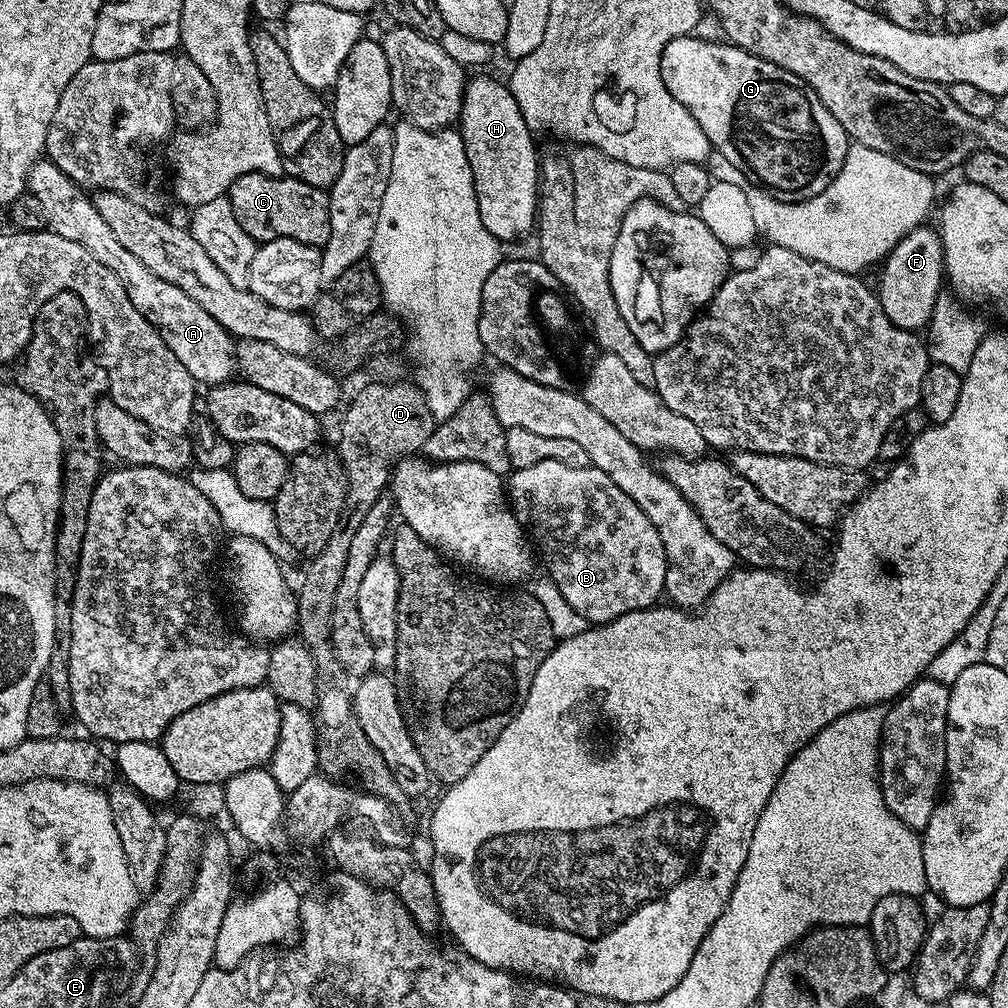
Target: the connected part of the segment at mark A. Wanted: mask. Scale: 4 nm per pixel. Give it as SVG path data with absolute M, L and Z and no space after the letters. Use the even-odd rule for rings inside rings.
M41 158L30 170L27 191L38 198L47 231L62 234L62 238L70 238L70 242L78 242L78 246L86 246L86 250L90 250L90 254L94 254L106 270L118 274L118 282L122 282L130 302L134 302L134 310L138 310L138 314L142 314L159 330L166 346L173 351L178 362L190 371L194 381L211 386L233 379L238 368L233 337L206 310L202 310L190 294L178 290L178 286L170 286L170 282L146 270L146 266L142 266L142 262L138 262L138 258L134 258L134 254L130 254L130 250L114 238L102 214L98 214L95 199L87 196L81 185L75 184L53 160Z

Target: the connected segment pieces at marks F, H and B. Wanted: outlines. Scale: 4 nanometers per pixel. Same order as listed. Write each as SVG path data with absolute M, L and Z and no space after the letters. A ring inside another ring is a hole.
M921 226L910 230L910 234L906 234L906 238L897 242L894 250L884 257L879 269L881 272L878 295L882 310L886 318L894 322L894 326L907 332L916 332L927 325L946 284L944 243L940 240L939 231L935 227L928 227Z
M476 76L464 85L462 110L458 121L460 137L466 146L466 158L470 162L470 170L474 178L474 194L478 202L478 214L482 214L482 226L494 234L501 242L516 240L528 231L533 231L538 220L538 189L540 187L541 157L536 156L536 140L526 118L522 118L522 110L518 110L518 102L514 102L514 94L507 83L499 84L492 76Z
M557 460L534 462L534 466L517 468L507 477L506 495L511 510L516 515L517 522L534 545L539 559L541 556L545 566L548 567L547 579L552 580L554 586L558 586L558 590L562 590L562 598L566 598L566 602L570 602L570 606L574 606L574 610L578 610L578 614L582 614L582 618L586 618L589 625L608 624L611 620L618 619L619 616L625 616L643 608L651 608L659 601L656 600L659 596L665 595L664 583L666 582L668 563L666 562L666 550L662 546L662 538L658 538L658 530L654 526L654 522L650 522L650 518L646 518L646 514L642 514L642 510L634 502L634 498L630 498L625 492L618 490L618 486L614 486L612 479L602 470L591 466L587 468L566 466L566 462L558 462Z

